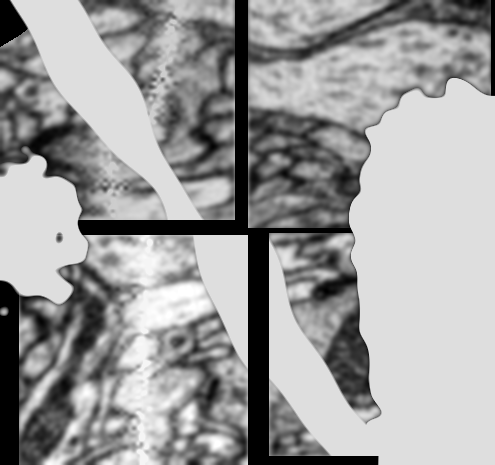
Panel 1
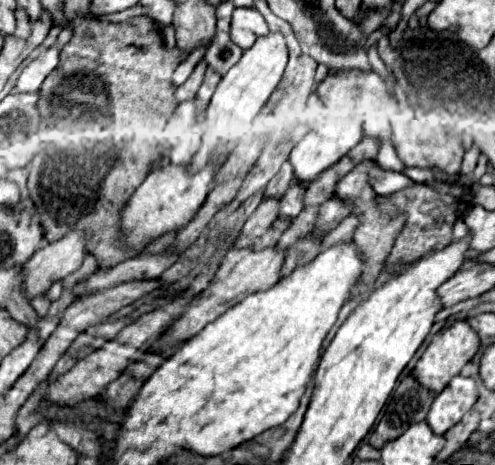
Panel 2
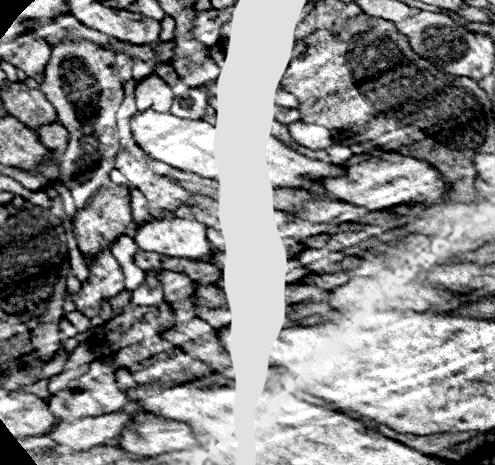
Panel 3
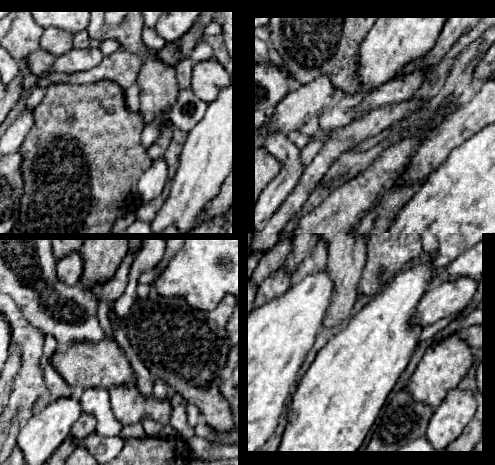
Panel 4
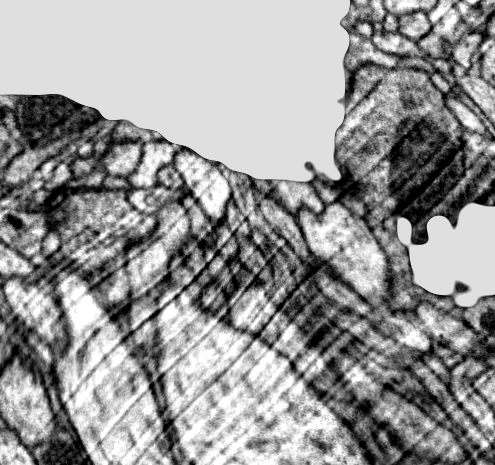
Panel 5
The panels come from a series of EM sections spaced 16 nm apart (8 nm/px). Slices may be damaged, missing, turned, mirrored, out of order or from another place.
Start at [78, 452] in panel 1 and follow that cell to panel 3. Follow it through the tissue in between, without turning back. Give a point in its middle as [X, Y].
[82, 83]

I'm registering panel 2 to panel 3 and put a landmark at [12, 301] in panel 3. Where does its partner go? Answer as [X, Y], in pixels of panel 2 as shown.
[487, 107]

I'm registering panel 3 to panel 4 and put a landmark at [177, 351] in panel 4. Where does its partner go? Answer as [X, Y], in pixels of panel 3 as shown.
[37, 271]

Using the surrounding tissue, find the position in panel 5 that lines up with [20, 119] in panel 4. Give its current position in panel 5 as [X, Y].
[457, 101]

